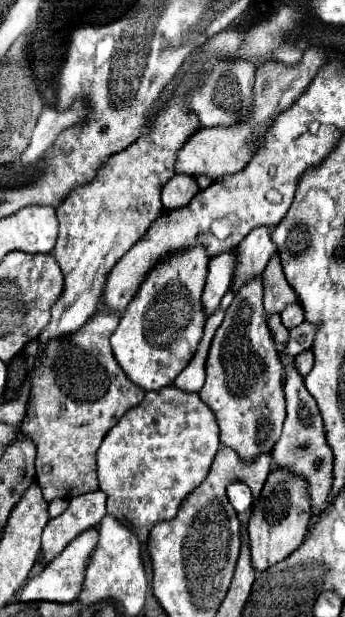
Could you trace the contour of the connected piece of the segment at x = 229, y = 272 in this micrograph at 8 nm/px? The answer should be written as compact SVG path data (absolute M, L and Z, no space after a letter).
M235 248L211 258L207 284L205 284L205 292L203 292L203 304L205 304L207 314L213 314L219 308L223 294L231 288L231 282L235 276L235 266L237 266Z

